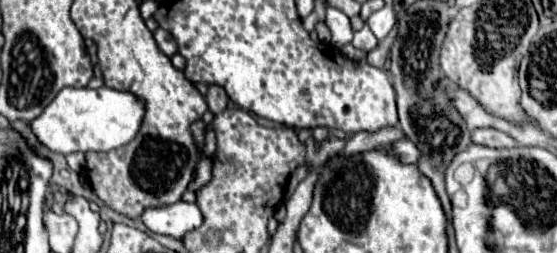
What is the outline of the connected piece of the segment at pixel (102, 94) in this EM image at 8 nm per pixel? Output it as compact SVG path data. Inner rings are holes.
M64 87L52 101L46 105L46 111L38 119L30 121L30 129L36 139L54 153L74 153L74 151L112 151L120 145L130 143L142 123L144 101L132 93L100 87L100 89L76 89Z

